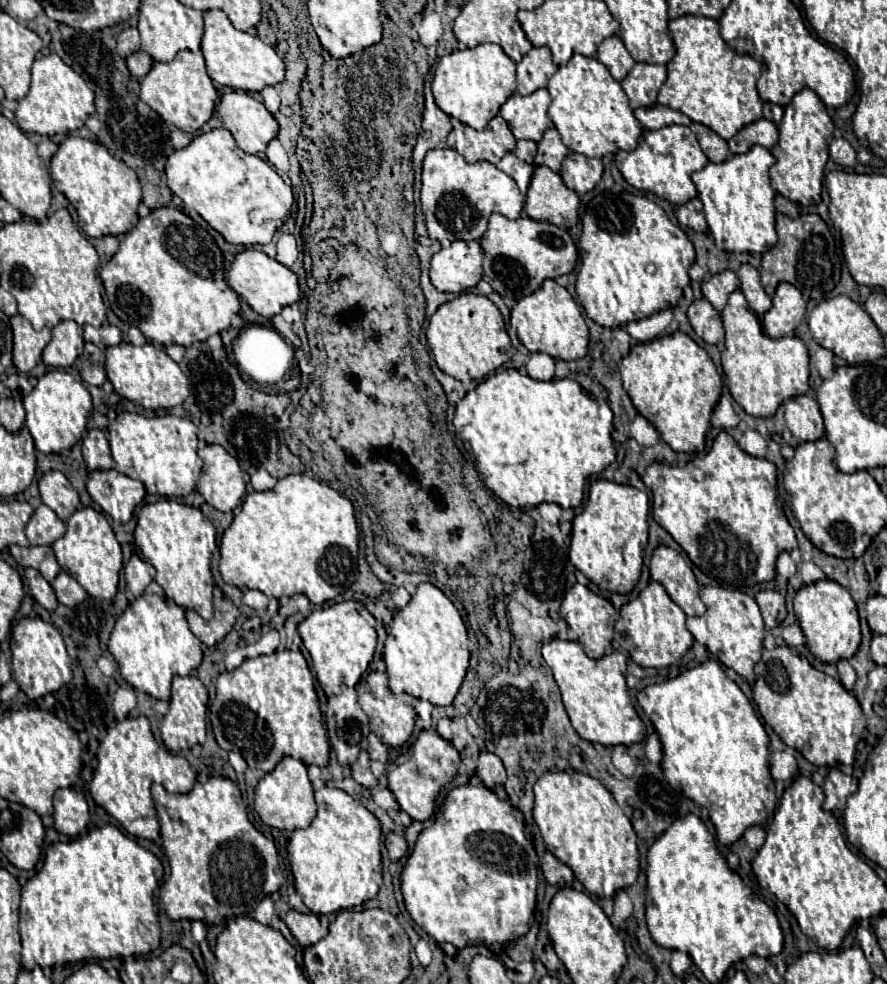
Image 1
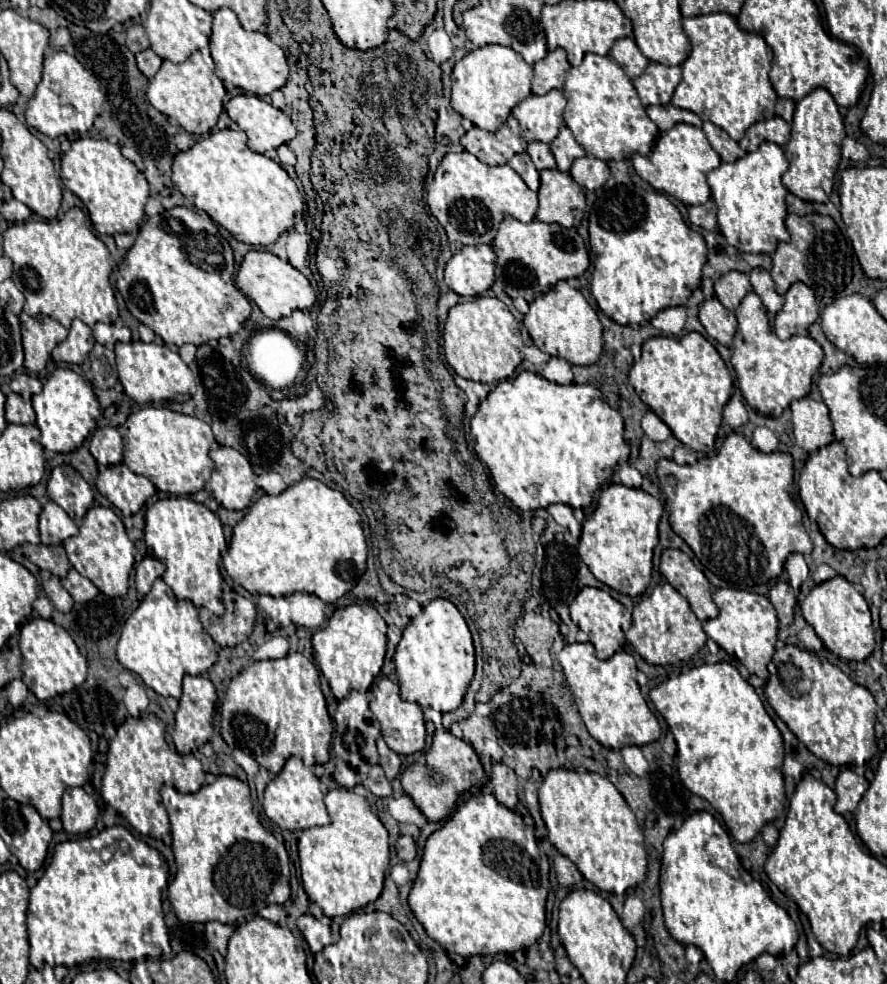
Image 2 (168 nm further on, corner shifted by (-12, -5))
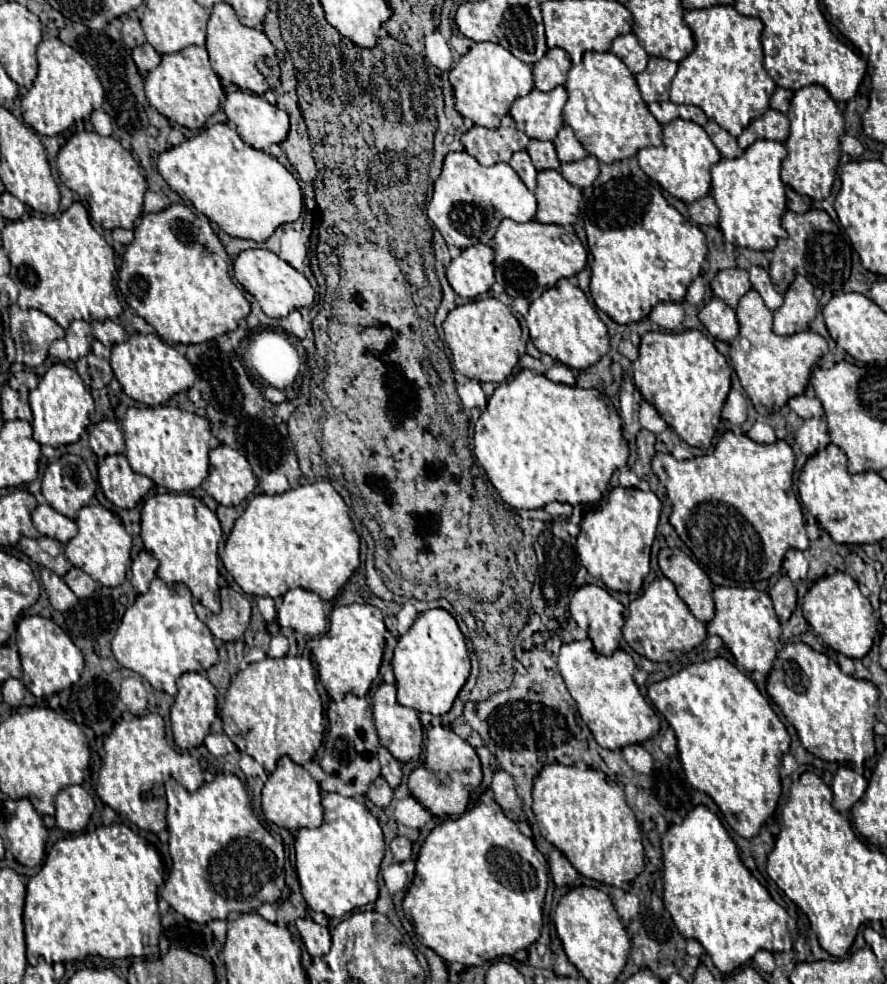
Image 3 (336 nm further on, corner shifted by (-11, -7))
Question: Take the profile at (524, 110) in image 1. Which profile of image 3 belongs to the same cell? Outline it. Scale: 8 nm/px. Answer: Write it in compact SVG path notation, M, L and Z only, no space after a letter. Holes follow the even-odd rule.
M556 87L548 93L532 89L526 97L518 97L510 109L518 129L522 129L530 139L554 141L558 129L562 129L562 107L566 103L566 89Z

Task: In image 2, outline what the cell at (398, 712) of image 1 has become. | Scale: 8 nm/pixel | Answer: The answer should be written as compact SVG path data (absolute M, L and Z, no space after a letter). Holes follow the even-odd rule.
M379 677L371 689L373 697L371 697L371 711L377 717L377 721L381 723L381 735L385 739L385 743L389 745L389 749L393 749L399 755L411 755L417 753L425 747L425 719L423 719L423 711L417 703L407 703L399 697L399 685L387 677Z

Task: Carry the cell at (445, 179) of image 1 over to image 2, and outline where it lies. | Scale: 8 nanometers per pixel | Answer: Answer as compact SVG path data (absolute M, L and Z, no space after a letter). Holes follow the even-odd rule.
M447 153L433 177L433 183L427 189L429 211L445 227L449 243L461 245L479 245L491 243L499 229L503 217L511 215L521 223L535 219L537 211L537 193L533 193L523 179L509 165L485 165L475 155Z

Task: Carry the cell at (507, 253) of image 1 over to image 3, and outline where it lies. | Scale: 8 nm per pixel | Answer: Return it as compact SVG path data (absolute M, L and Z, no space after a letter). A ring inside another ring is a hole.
M504 219L494 235L494 253L498 253L498 257L494 259L494 267L496 267L496 281L504 287L504 291L510 297L524 297L528 301L534 301L536 297L542 295L542 291L550 289L556 285L558 279L562 277L572 277L576 273L580 273L586 265L586 249L582 245L582 241L576 237L574 229L570 225L562 227L562 225L544 225L538 221L528 221L528 223L516 223L512 219Z

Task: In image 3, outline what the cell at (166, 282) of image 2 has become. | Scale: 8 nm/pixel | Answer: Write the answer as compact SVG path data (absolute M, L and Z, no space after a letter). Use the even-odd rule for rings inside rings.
M170 205L164 211L142 215L134 227L134 241L126 247L118 271L118 287L126 303L150 323L170 345L204 343L238 327L238 321L250 313L250 303L230 279L230 259L224 245L214 235L208 221L202 221L184 205Z

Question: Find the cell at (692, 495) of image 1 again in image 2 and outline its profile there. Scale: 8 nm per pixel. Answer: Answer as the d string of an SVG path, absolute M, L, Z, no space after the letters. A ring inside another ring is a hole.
M731 433L723 447L717 451L715 457L705 457L701 461L697 461L695 465L677 465L675 461L671 459L661 459L657 463L657 477L659 477L659 483L661 483L661 489L665 491L667 495L667 501L669 501L669 523L671 523L671 529L693 549L695 557L703 563L703 567L707 567L711 573L715 573L719 579L727 581L731 587L737 587L737 589L751 589L751 583L753 585L761 585L761 583L767 583L775 577L781 575L783 571L783 565L785 565L785 559L791 555L791 553L811 553L813 549L813 543L803 527L803 521L801 521L801 511L797 509L797 505L793 503L789 491L793 491L793 459L791 455L787 453L761 453L757 451L741 433Z

